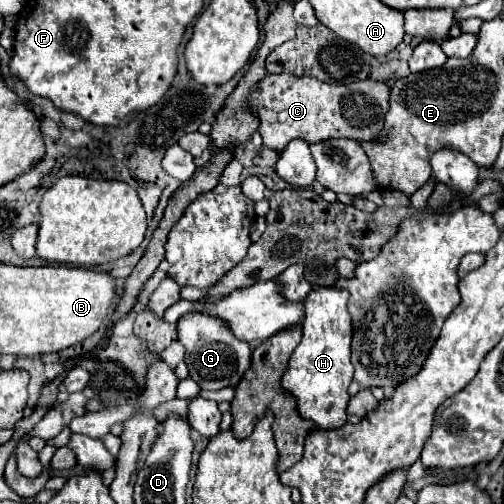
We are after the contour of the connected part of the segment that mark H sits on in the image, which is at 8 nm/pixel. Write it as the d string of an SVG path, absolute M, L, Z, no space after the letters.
M314 288L306 296L302 342L296 346L280 384L288 396L294 396L300 418L312 420L322 428L340 428L346 422L346 406L350 400L348 386L354 376L354 366L350 362L352 320L346 312L346 300L348 292L336 288Z

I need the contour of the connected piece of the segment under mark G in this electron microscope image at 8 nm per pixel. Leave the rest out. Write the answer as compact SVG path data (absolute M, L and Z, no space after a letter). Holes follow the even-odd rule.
M188 312L178 320L178 340L186 350L186 366L190 378L198 382L202 390L220 390L230 384L238 384L242 374L250 368L252 350L246 340L240 340L232 334L226 324L216 316L202 316L200 312ZM196 324L200 324L196 328Z

